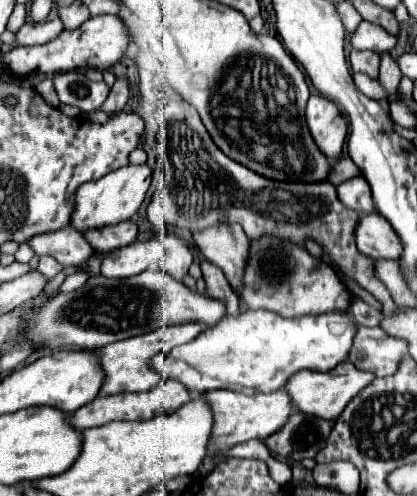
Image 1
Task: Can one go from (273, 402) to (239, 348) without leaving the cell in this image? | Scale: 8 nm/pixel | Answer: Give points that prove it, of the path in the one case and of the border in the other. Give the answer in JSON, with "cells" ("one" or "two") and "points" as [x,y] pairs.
{"cells":"two","points":[[201,395],[213,390],[228,390],[235,391],[236,393],[243,393],[244,395],[254,396],[255,394],[268,394],[283,389]]}

